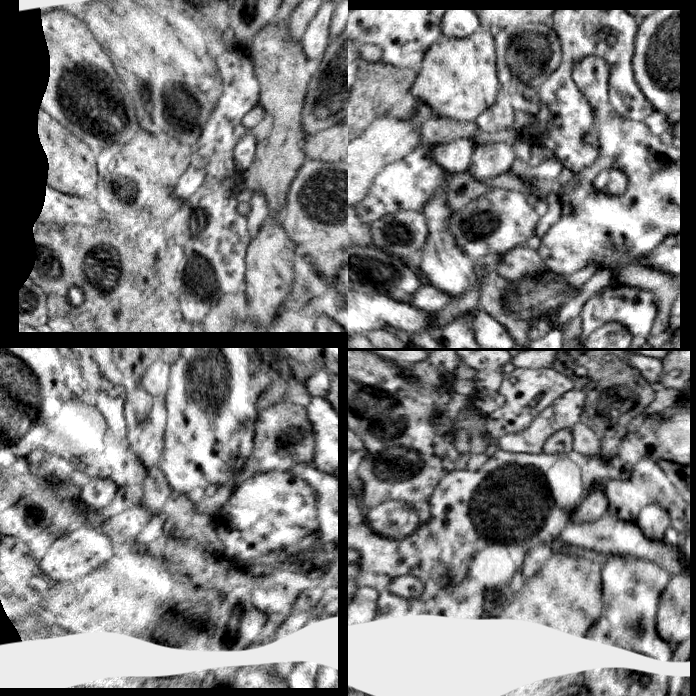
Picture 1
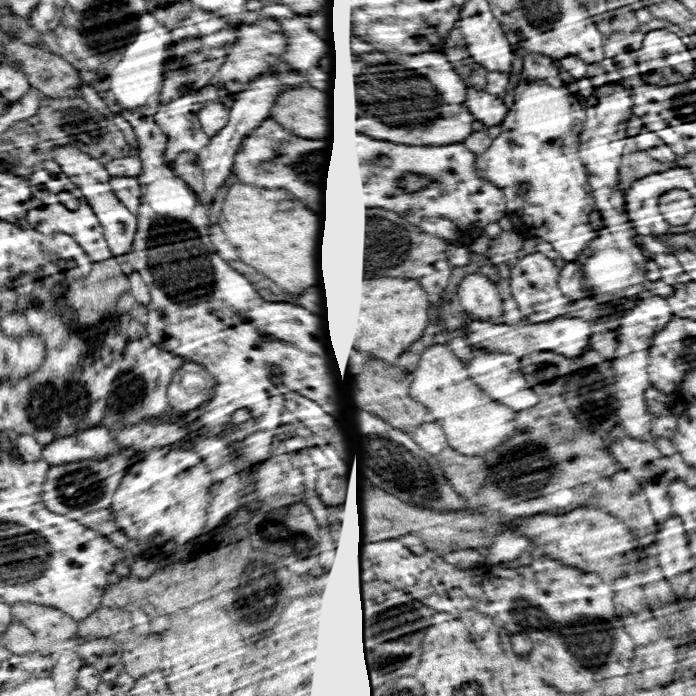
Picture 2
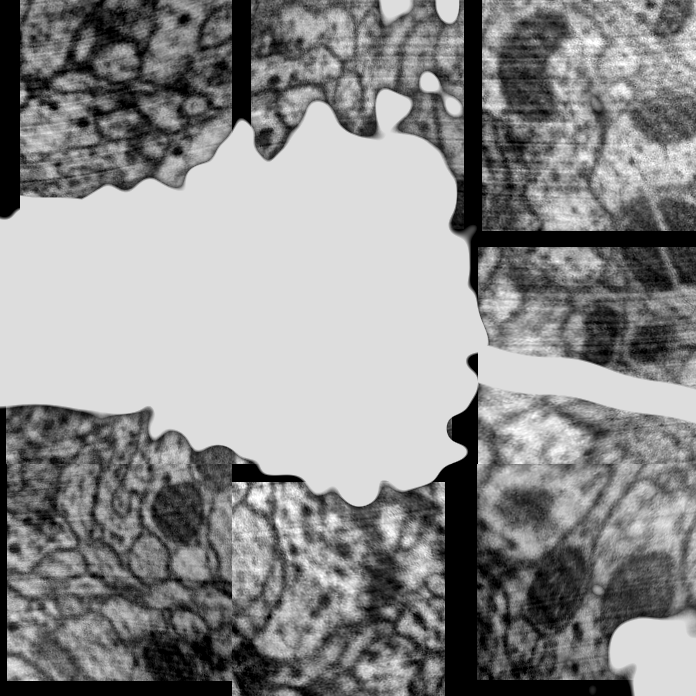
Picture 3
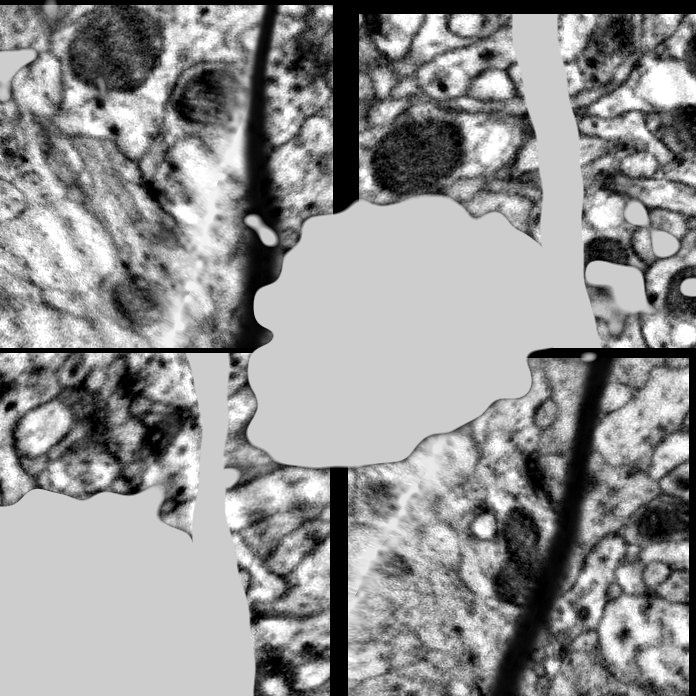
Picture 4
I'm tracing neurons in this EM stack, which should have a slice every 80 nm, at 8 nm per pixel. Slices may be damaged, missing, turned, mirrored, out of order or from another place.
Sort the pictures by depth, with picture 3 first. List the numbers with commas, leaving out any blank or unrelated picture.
3, 4, 2, 1

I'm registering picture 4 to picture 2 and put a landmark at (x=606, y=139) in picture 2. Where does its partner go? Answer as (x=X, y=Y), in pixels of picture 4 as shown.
(x=306, y=489)

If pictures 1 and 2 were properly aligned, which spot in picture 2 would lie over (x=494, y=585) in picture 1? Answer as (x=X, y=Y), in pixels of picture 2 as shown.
(x=257, y=292)

